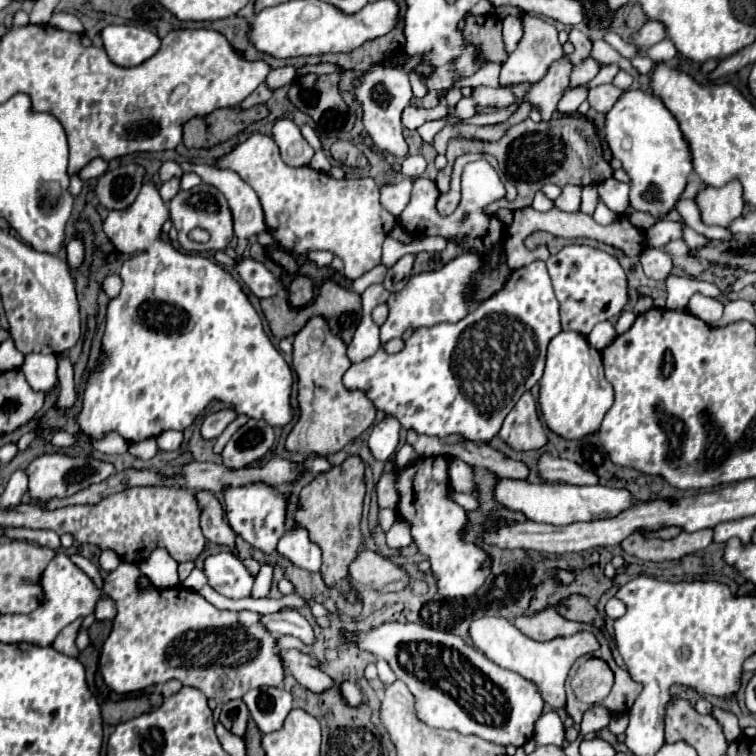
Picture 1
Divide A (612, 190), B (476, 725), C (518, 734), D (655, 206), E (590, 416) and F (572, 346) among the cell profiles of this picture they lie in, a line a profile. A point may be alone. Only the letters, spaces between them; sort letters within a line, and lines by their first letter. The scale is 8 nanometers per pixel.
A
B C
D
E F

